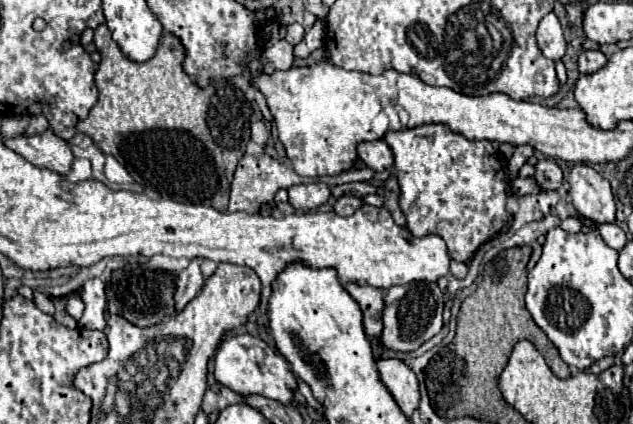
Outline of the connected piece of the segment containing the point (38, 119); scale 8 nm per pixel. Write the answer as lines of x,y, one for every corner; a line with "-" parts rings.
32,116
32,118
30,118
30,124
28,124
26,132
24,132
24,136
40,134
40,132
44,132
46,128
48,128
48,120
46,120
44,116

